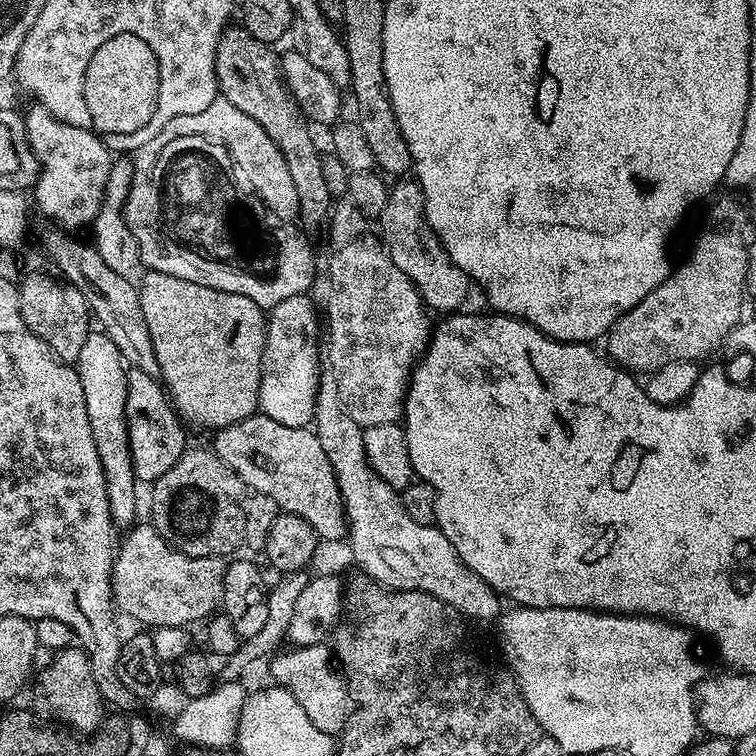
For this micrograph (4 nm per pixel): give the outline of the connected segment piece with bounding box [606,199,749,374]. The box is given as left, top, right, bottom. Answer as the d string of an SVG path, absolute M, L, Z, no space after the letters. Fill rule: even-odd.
M739 199L737 200L720 200L709 210L708 221L705 222L704 229L697 234L684 265L681 268L679 265L654 291L646 294L646 298L642 298L638 306L634 306L625 316L620 317L611 332L607 333L607 355L619 367L633 374L651 374L676 360L703 362L711 352L721 351L725 338L745 311L744 283L749 241L744 240L746 208Z

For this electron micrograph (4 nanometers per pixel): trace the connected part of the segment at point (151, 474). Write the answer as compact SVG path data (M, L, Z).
M129 367L126 382L126 426L129 427L130 458L137 481L154 482L178 462L186 450L184 428L177 411L172 407L167 391L157 377Z

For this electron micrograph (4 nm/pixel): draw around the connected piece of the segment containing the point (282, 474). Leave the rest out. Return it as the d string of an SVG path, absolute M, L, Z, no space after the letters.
M257 414L219 429L215 436L216 456L242 477L251 491L270 494L270 498L278 502L281 512L289 512L310 522L320 540L345 539L342 494L334 468L311 427L282 426L274 422L274 418Z

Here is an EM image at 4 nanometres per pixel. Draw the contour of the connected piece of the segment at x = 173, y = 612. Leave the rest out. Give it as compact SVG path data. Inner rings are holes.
M148 522L137 523L123 534L124 541L121 544L119 541L112 561L112 599L123 615L125 612L133 616L140 626L152 630L162 627L183 628L199 620L207 621L221 607L226 567L221 557L188 556L179 547L169 543Z

